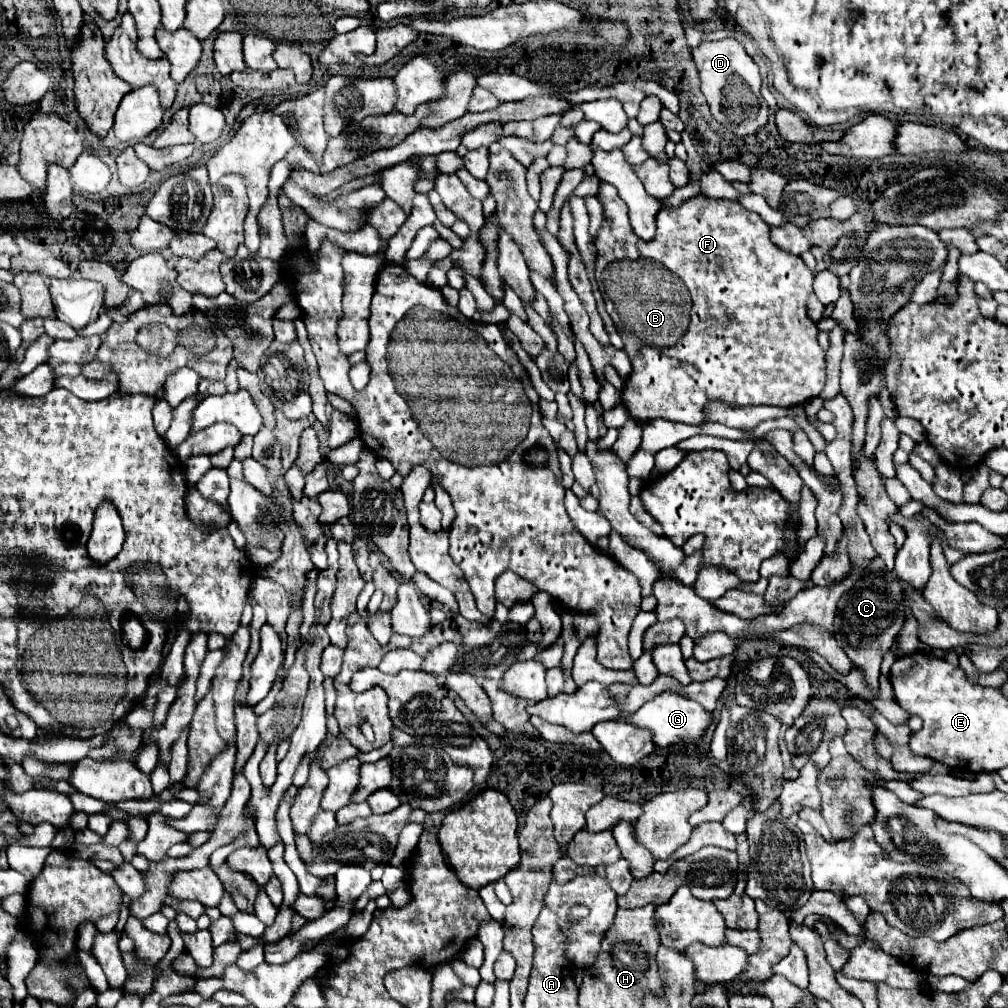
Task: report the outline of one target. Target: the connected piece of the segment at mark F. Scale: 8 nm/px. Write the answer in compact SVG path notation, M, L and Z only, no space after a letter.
M600 181L600 191L596 195L604 207L604 223L598 231L598 237L594 241L596 249L598 249L598 265L612 265L612 261L660 261L662 265L666 265L668 269L672 269L672 273L676 273L676 277L680 277L682 285L688 289L688 295L692 297L692 319L688 321L688 329L684 329L684 333L680 333L680 337L676 337L676 345L648 345L648 341L636 341L636 337L632 337L632 333L628 333L628 329L624 329L624 325L620 325L620 317L616 317L616 313L608 313L616 325L616 331L620 333L622 341L624 341L624 351L628 353L630 361L632 361L632 375L626 379L626 391L622 393L622 401L624 407L628 409L628 413L638 419L638 421L648 421L648 419L668 419L668 421L680 421L680 423L690 423L690 425L704 425L706 423L706 413L704 413L704 405L708 401L722 401L728 405L776 405L776 407L794 407L794 405L802 405L806 399L812 399L816 395L820 395L820 391L826 385L826 361L824 361L824 351L818 345L818 327L814 325L814 321L810 321L810 317L806 315L806 299L812 293L812 283L814 283L814 273L810 273L810 269L804 265L804 261L798 255L786 253L782 249L778 249L772 241L770 241L770 227L758 217L758 213L750 213L746 211L738 201L730 201L730 199L712 199L706 195L698 195L692 197L688 201L684 201L678 207L662 207L658 211L658 229L656 229L656 237L652 241L642 241L640 237L636 237L636 233L630 227L628 221L628 209L624 205L624 201L620 199L618 191L614 185Z

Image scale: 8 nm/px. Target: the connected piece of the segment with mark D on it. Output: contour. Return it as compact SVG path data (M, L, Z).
M722 39L704 41L690 53L696 63L702 81L702 93L708 101L712 117L738 137L756 133L756 129L760 129L768 121L768 105L760 97L762 79L758 65L748 57L744 47L736 39Z

